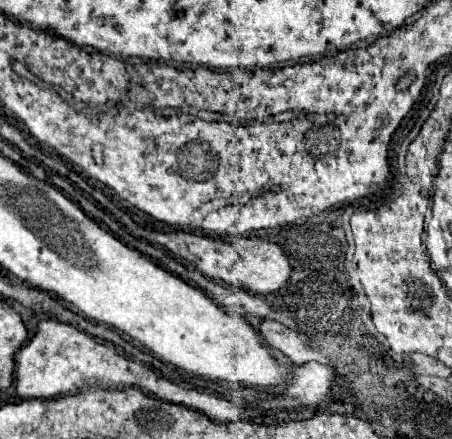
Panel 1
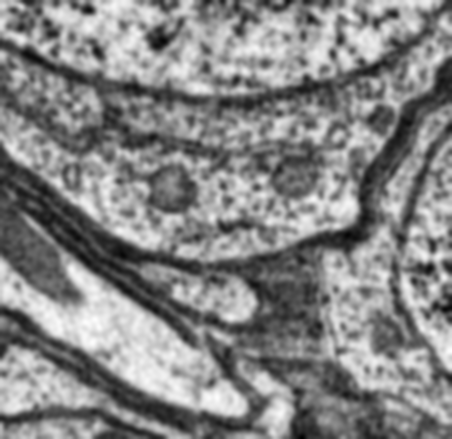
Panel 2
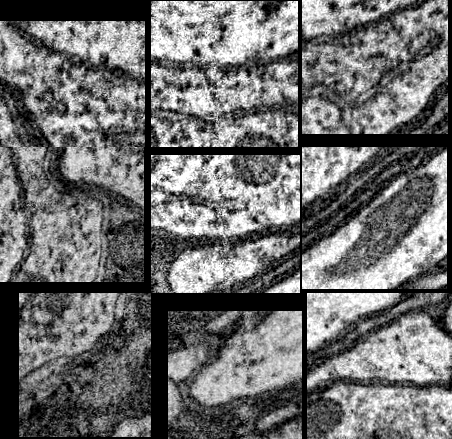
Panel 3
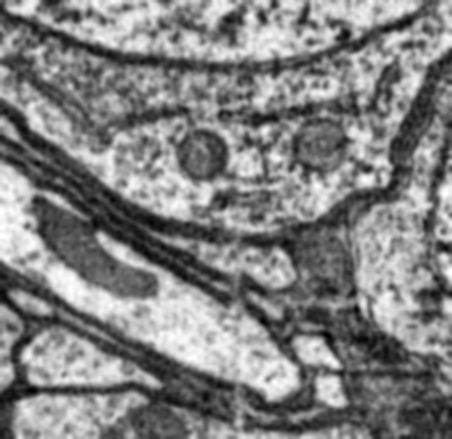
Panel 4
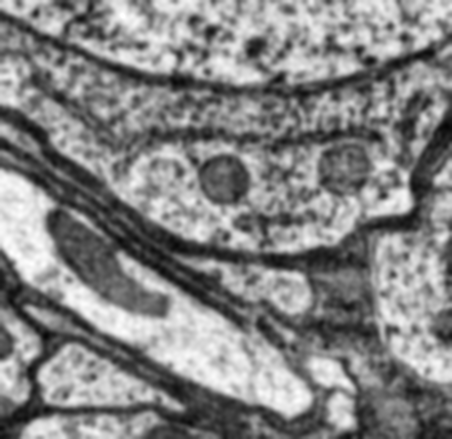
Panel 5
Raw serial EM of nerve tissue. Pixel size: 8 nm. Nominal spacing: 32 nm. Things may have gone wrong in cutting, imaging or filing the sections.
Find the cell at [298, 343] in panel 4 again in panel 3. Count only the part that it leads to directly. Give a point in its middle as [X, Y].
[179, 365]

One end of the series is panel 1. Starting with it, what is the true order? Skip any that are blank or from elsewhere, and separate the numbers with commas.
1, 2, 3, 5, 4

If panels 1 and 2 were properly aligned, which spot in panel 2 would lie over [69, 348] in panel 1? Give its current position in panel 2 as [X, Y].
[33, 371]

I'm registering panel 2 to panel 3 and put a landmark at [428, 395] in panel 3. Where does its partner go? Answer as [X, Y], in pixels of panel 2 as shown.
[7, 427]

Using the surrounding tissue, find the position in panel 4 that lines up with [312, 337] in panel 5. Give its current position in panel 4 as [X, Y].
[293, 313]

